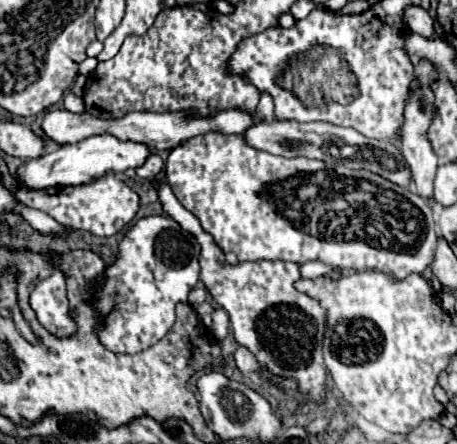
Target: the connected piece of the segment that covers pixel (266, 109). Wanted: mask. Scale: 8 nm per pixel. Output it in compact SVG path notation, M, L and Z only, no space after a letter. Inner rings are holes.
M263 94L261 96L261 102L259 102L259 106L257 106L257 112L259 112L259 116L267 116L267 120L271 122L273 120L273 98L271 98L271 94Z

